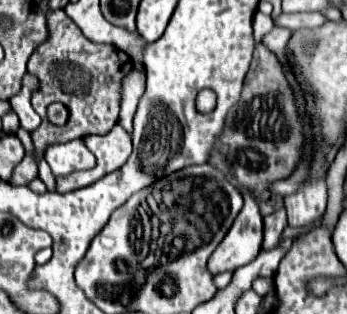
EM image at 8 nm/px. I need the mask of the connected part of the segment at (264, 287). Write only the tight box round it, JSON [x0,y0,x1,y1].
[252,278,274,296]

